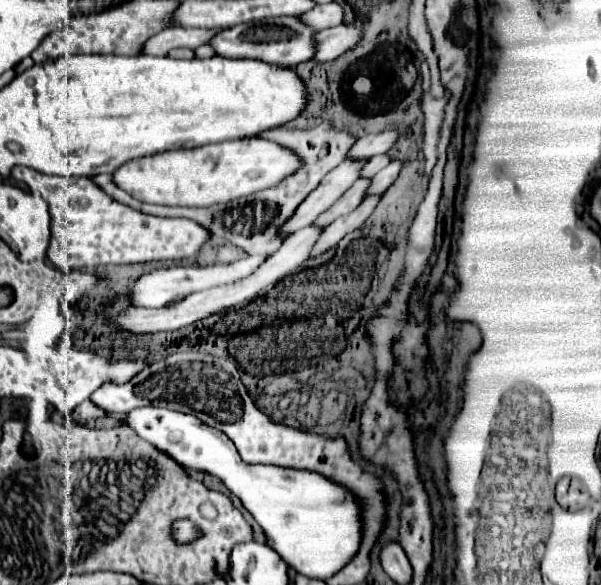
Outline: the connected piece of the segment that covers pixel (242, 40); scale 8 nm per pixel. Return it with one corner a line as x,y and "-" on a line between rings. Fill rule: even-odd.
279,16
279,18
263,18
257,22
237,24
233,28
223,30
215,40
211,40
215,52
227,58
255,58
267,60
269,64
283,64
283,66
297,66
301,62
313,60
315,56
315,34
317,30
305,24
301,18
295,16

